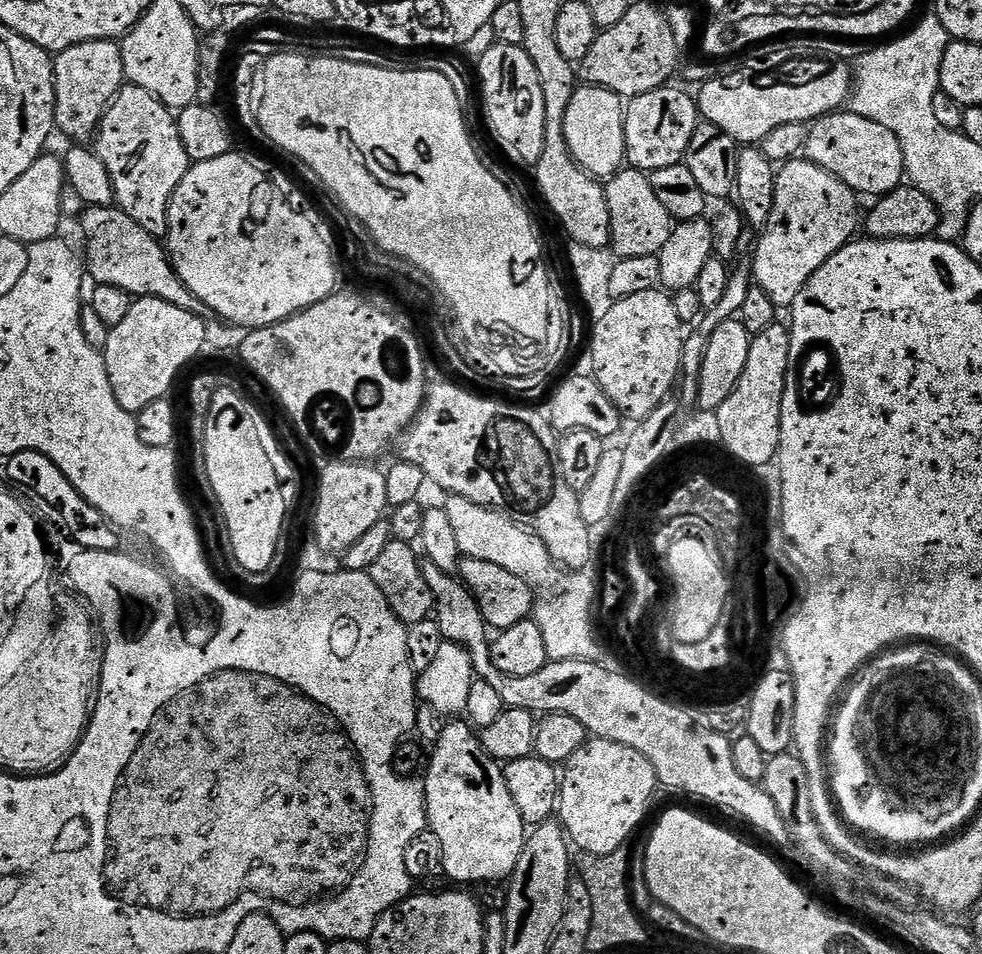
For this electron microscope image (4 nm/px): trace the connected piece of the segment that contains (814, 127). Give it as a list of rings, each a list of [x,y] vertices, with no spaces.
[[[837,110],[828,116],[820,117],[819,120],[811,121],[803,155],[810,162],[822,166],[822,170],[834,174],[853,192],[857,194],[865,192],[866,195],[872,196],[871,198],[885,196],[887,192],[901,187],[906,180],[904,155],[898,138],[894,134],[890,134],[890,130],[886,130],[886,126],[878,126],[878,122],[870,122],[870,118],[862,118],[851,110]]]

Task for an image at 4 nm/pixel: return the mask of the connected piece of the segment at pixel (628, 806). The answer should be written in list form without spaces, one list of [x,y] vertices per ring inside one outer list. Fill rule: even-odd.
[[[589,739],[563,765],[558,820],[569,841],[580,852],[614,854],[633,839],[658,789],[654,766],[638,750],[613,740]],[[629,839],[629,840],[628,840]],[[628,840],[628,841],[627,841]]]

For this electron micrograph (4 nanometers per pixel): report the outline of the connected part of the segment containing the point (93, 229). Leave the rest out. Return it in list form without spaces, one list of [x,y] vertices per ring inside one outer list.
[[[88,208],[82,217],[84,232],[88,235],[88,260],[86,256],[86,272],[93,276],[96,284],[118,286],[118,290],[126,290],[134,298],[149,296],[162,302],[170,302],[170,306],[178,306],[178,310],[186,310],[205,322],[213,319],[214,313],[206,302],[202,302],[178,278],[163,243],[160,244],[134,218],[130,218],[119,208]]]

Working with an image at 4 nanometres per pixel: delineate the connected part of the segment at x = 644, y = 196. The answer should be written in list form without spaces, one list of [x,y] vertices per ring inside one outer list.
[[[625,166],[613,176],[607,177],[604,193],[606,206],[610,210],[610,230],[612,231],[610,247],[617,257],[625,260],[659,256],[662,246],[670,242],[674,221],[670,210],[666,210],[666,206],[662,206],[662,201],[654,195],[654,186],[650,186],[649,173]]]

